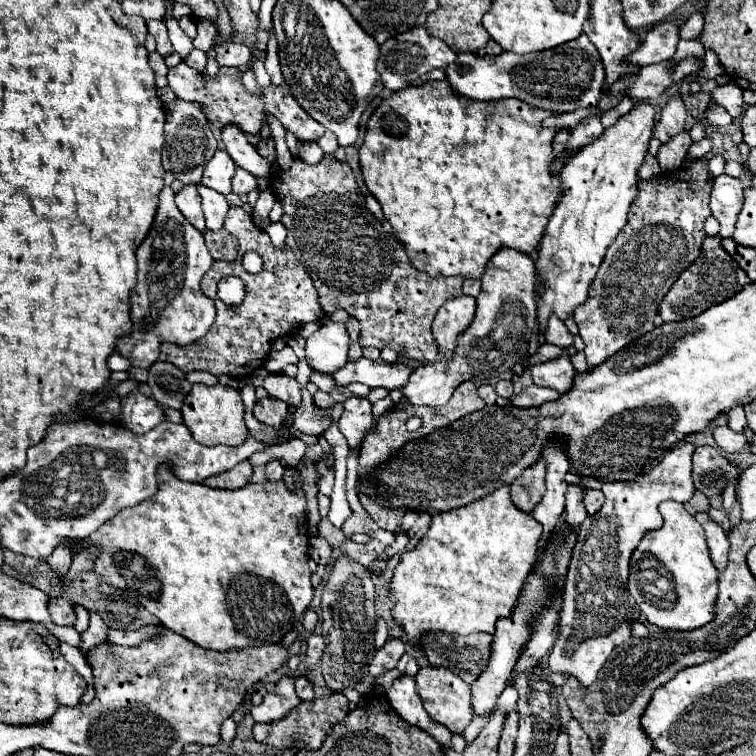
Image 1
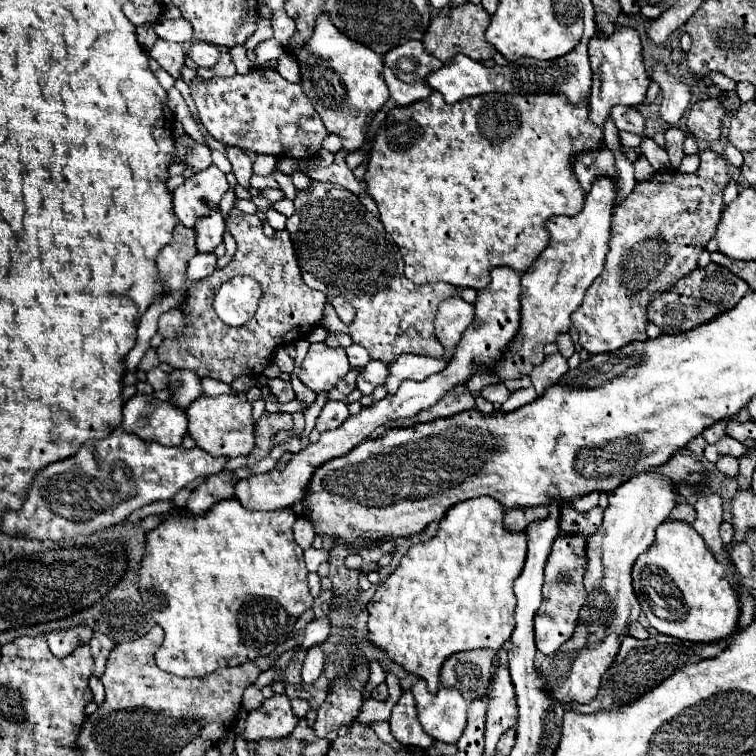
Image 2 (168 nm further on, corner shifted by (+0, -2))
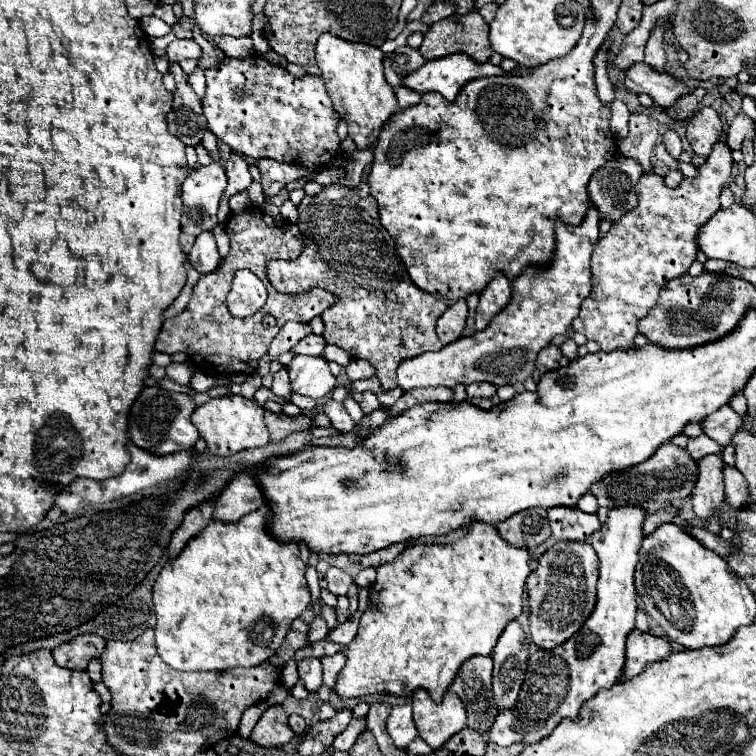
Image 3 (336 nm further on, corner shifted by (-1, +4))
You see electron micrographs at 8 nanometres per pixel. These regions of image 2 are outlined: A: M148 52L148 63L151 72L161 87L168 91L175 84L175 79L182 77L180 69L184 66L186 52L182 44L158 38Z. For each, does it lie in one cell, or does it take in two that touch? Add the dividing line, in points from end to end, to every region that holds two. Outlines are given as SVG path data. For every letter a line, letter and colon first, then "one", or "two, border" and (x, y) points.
A: two, border (148, 57), (152, 57), (174, 79)

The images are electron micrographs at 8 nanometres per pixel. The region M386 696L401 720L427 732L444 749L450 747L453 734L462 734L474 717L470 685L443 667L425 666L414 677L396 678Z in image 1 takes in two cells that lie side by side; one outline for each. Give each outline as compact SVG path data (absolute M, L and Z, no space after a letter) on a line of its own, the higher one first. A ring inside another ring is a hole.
M425 666L420 668L417 675L414 676L416 682L416 691L419 694L427 715L434 723L441 724L448 728L453 734L462 734L474 717L471 708L470 685L466 684L454 672L447 668L434 666Z
M406 675L396 678L389 691L386 691L386 696L389 705L394 708L401 720L427 732L444 749L450 747L453 733L430 720L417 694L414 677Z

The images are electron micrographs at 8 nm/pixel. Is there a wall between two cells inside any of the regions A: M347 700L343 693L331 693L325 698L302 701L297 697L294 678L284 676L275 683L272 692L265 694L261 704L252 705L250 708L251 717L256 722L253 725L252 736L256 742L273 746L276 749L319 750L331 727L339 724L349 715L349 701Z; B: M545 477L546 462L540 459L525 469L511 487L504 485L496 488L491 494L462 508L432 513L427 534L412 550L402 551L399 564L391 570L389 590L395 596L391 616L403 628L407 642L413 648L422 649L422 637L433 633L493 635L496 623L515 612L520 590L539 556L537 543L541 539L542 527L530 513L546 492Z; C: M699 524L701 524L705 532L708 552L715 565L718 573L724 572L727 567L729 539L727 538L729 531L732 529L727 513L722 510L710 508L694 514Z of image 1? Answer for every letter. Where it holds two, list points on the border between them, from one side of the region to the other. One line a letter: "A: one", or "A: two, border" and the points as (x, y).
A: two, border (302, 701), (283, 719), (270, 723), (256, 724)
B: two, border (510, 487), (511, 502), (529, 513)
C: two, border (708, 510), (709, 515), (727, 533)

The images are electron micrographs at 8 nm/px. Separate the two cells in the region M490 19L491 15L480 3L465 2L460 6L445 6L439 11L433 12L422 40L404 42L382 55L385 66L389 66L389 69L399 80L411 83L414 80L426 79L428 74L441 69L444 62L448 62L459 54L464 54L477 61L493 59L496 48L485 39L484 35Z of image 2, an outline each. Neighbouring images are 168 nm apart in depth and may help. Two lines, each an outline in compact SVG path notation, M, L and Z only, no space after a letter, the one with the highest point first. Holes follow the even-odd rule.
M465 2L460 6L445 6L433 12L430 24L422 38L423 46L429 54L443 63L459 54L464 54L477 61L493 59L496 48L485 39L484 35L490 19L491 15L480 3Z
M422 40L404 42L388 50L382 58L384 58L385 66L389 66L394 76L407 83L426 79L428 74L444 66L441 60L425 50Z

